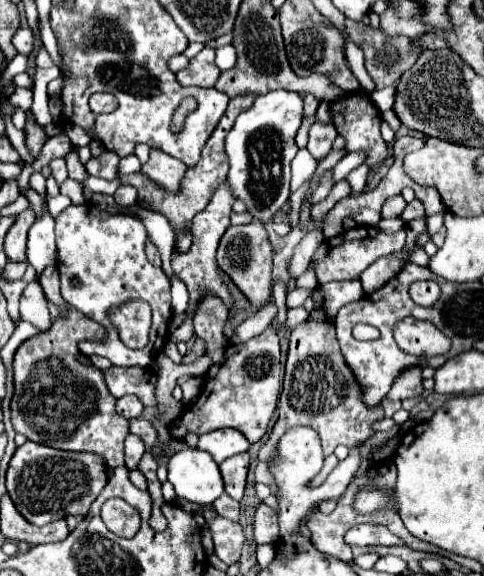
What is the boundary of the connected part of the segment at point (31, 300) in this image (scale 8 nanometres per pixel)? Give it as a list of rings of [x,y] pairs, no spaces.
[[[30,283],[20,298],[20,318],[30,321],[34,327],[38,327],[42,333],[50,329],[50,319],[48,319],[48,307],[44,299],[44,291],[38,283]]]

